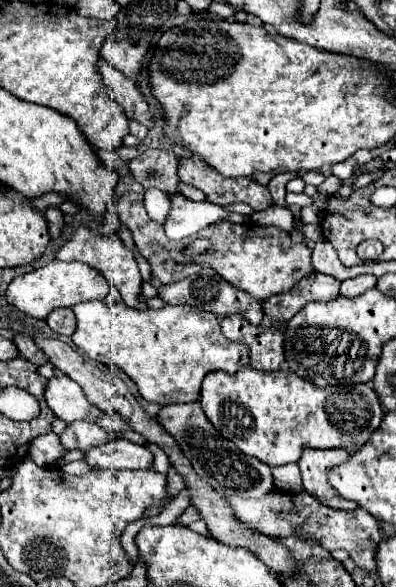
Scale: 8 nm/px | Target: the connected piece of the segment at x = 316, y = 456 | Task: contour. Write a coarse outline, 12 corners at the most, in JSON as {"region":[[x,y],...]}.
{"region":[[304,450],[298,466],[304,490],[320,504],[356,510],[328,484],[328,472],[348,450]]}

